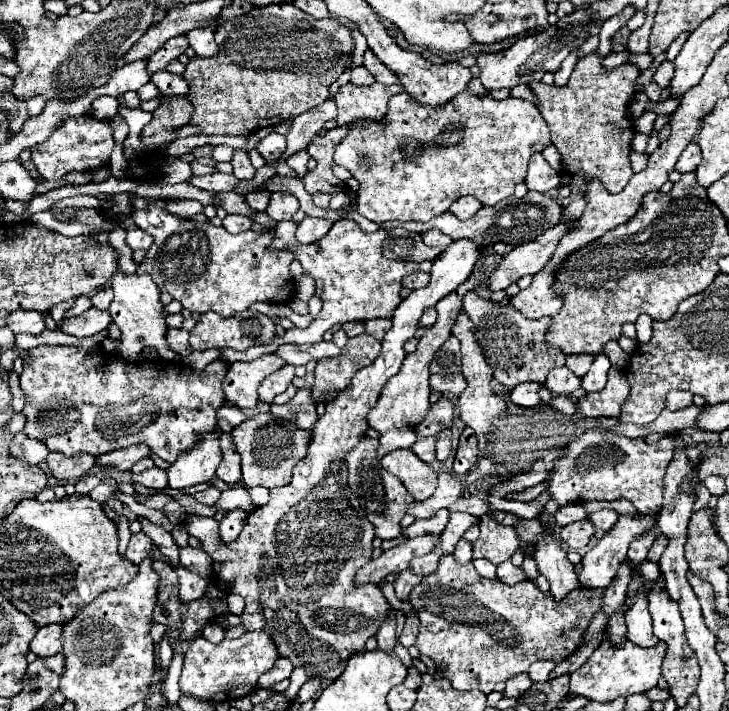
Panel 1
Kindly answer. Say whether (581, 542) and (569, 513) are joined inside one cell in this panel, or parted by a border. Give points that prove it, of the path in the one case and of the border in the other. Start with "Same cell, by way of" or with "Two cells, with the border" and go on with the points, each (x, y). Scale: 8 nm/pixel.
Two cells, with the border (558, 530), (563, 528), (563, 526), (573, 524), (573, 522), (588, 519)

